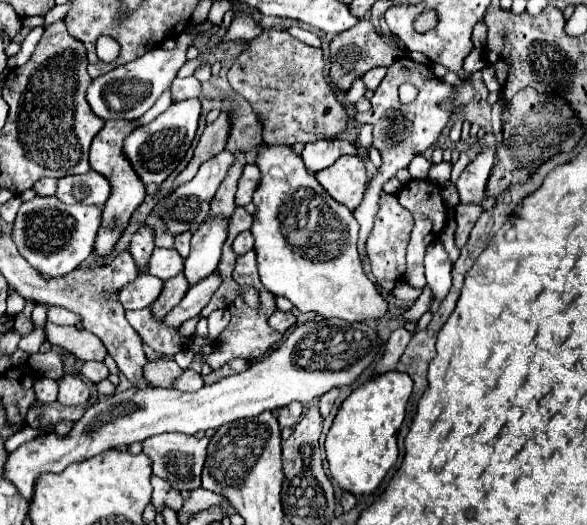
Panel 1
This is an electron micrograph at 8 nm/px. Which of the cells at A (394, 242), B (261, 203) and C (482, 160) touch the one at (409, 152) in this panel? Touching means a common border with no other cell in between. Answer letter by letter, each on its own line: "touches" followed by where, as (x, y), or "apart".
A: touches (372, 225)
B: touches (358, 235)
C: apart

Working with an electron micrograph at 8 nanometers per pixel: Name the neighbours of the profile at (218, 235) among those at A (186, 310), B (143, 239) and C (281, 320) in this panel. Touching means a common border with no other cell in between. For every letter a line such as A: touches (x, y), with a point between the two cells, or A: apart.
A: touches (204, 278)
B: apart
C: apart

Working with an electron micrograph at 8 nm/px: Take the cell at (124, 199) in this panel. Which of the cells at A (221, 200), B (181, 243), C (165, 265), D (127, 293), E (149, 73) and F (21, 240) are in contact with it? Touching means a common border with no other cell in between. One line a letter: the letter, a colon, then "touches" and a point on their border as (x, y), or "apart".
A: apart
B: apart
C: apart
D: apart
E: touches (119, 118)
F: touches (98, 229)

